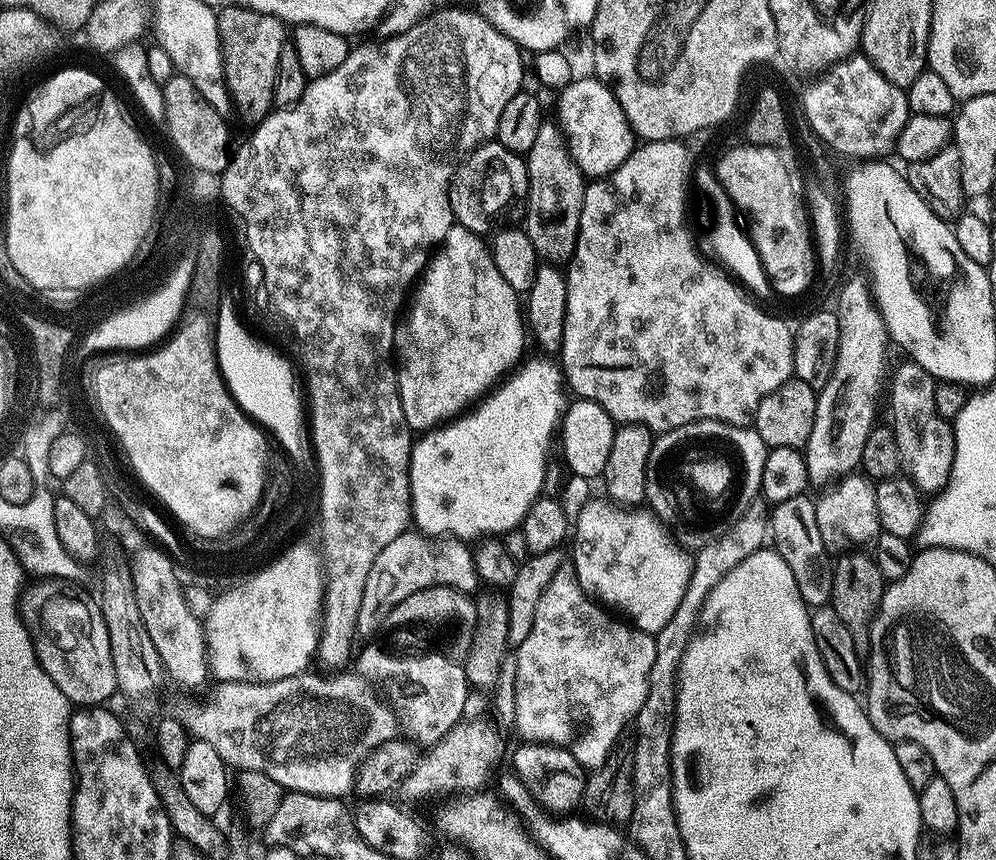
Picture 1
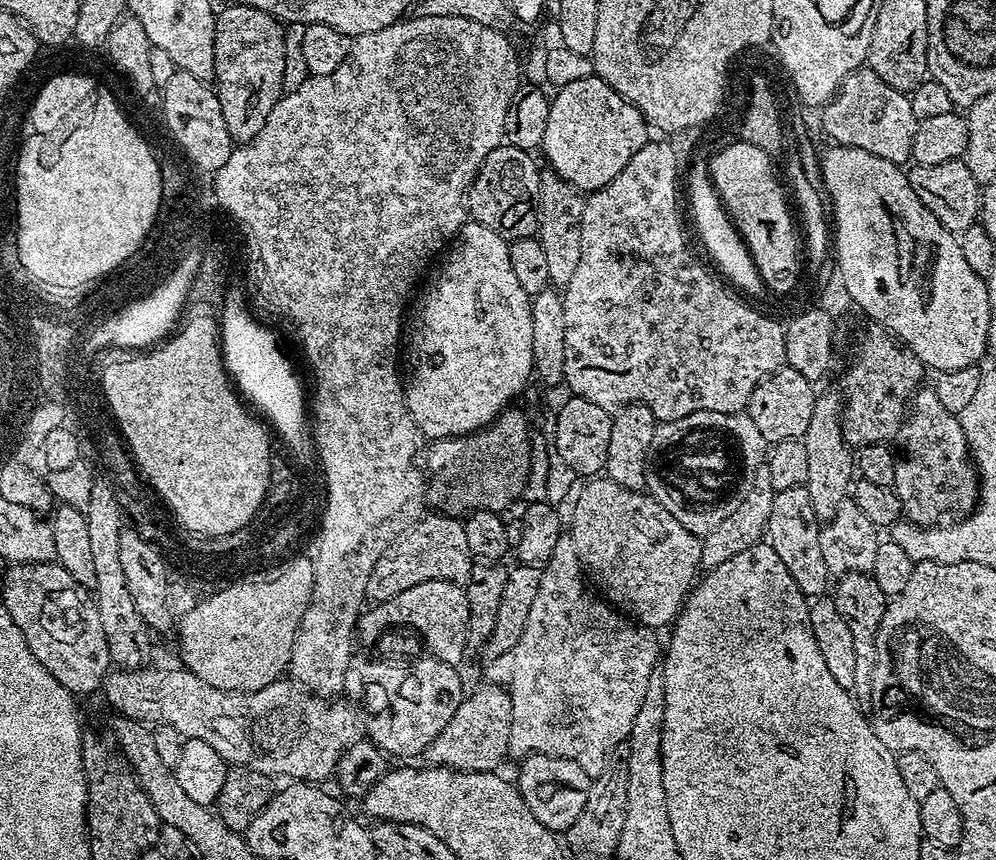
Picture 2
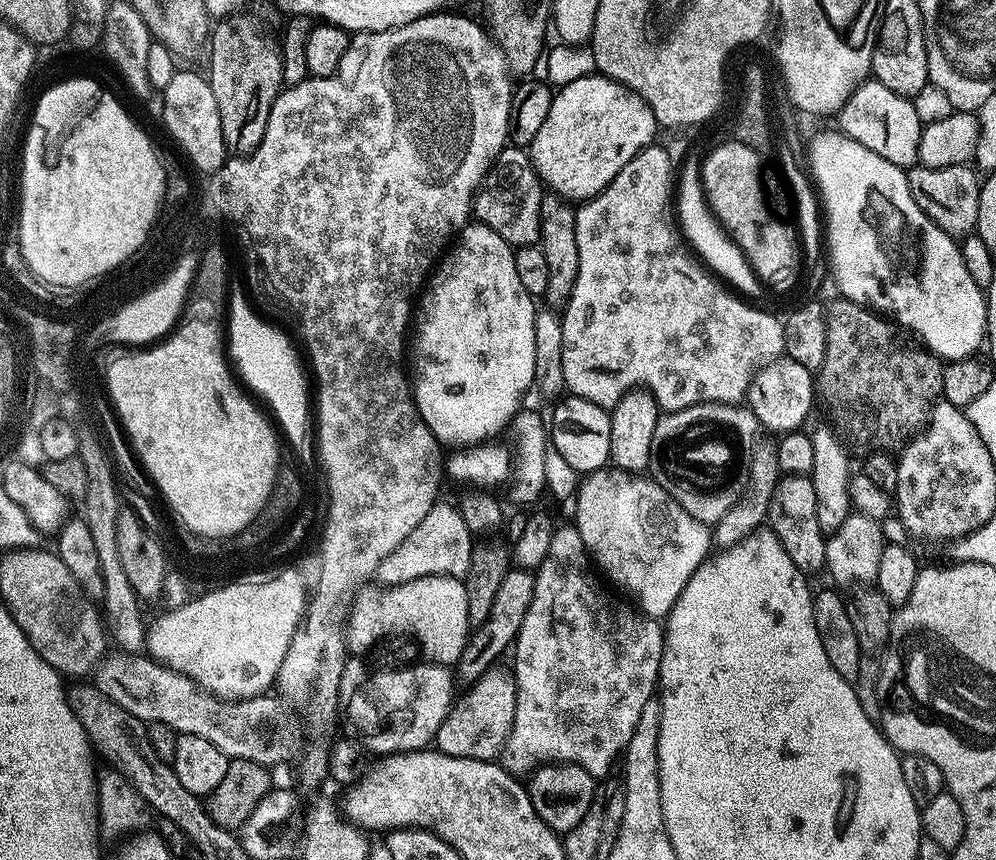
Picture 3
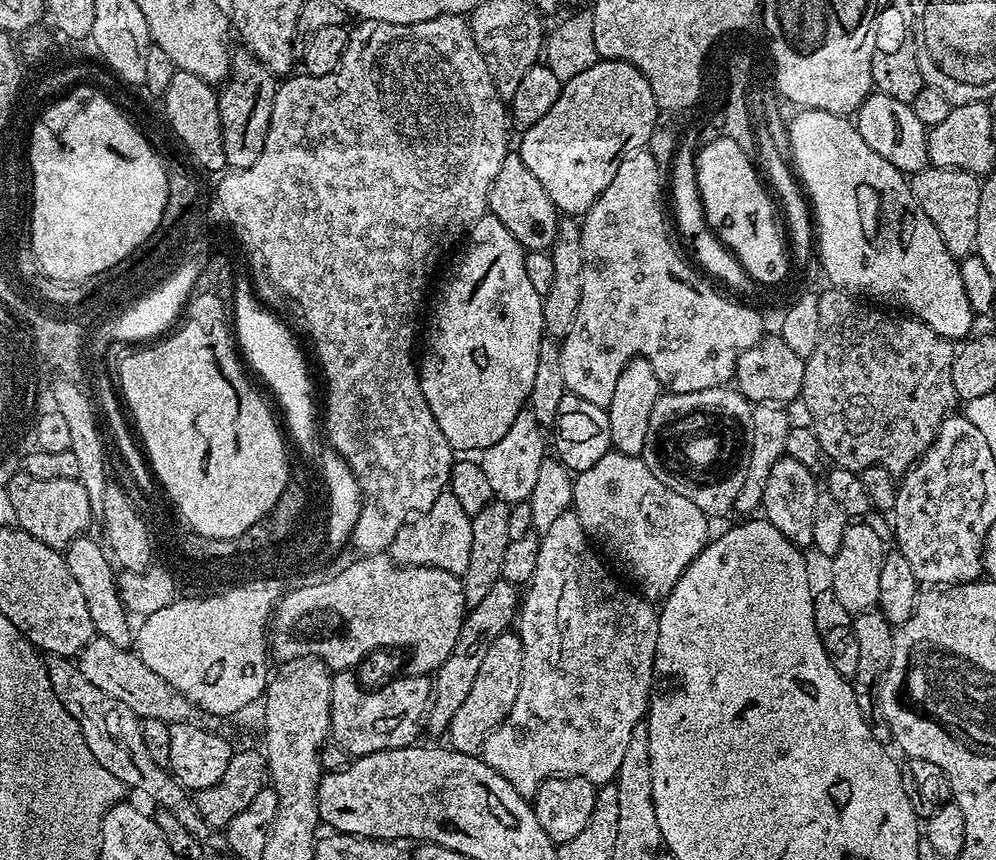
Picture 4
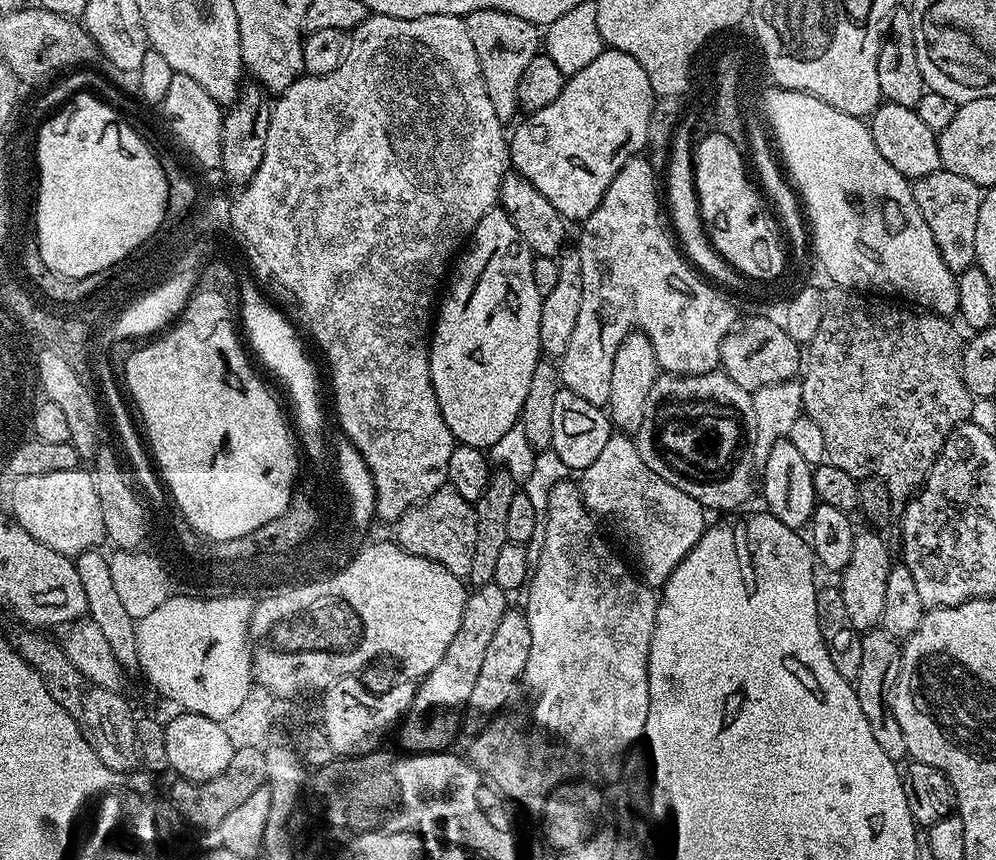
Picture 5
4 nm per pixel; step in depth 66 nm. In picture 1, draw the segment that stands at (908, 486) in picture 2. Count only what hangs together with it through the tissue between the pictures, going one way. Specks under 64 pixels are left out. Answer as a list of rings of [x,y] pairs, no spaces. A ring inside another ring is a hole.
[[[911,362],[897,370],[892,378],[892,421],[890,427],[896,436],[903,475],[913,480],[921,493],[936,494],[948,482],[954,462],[956,440],[952,436],[953,425],[943,420],[934,406],[937,379],[922,366]]]

